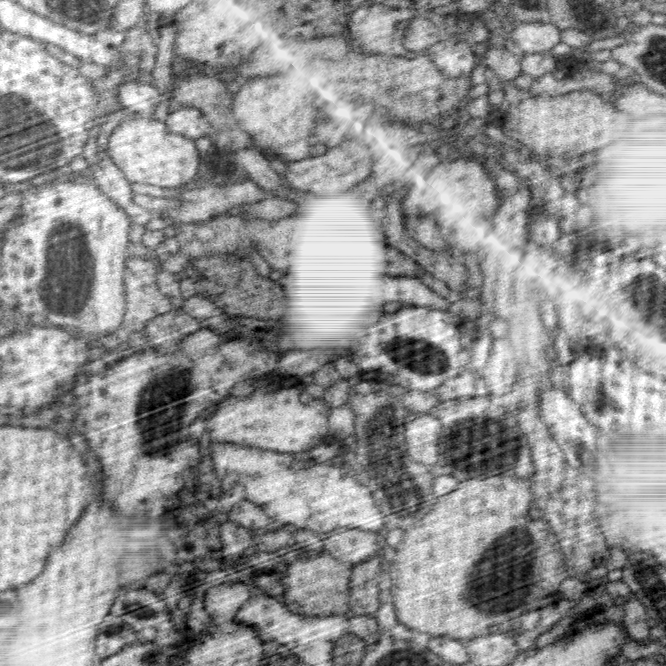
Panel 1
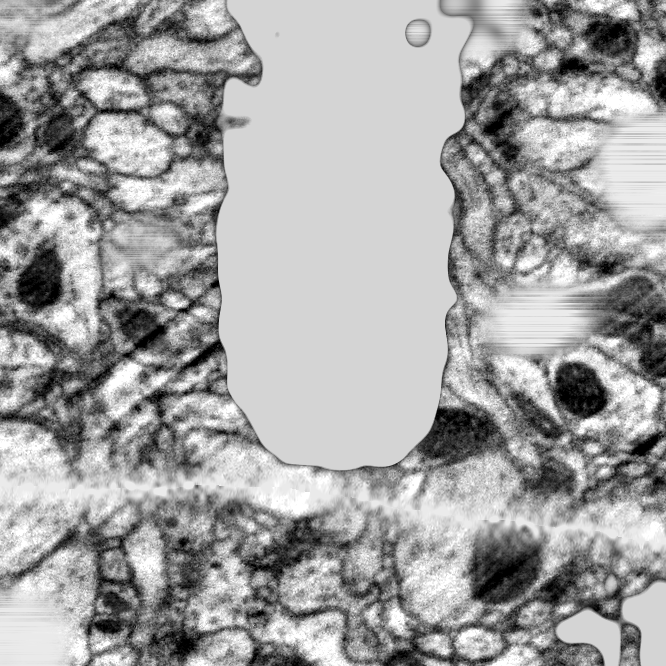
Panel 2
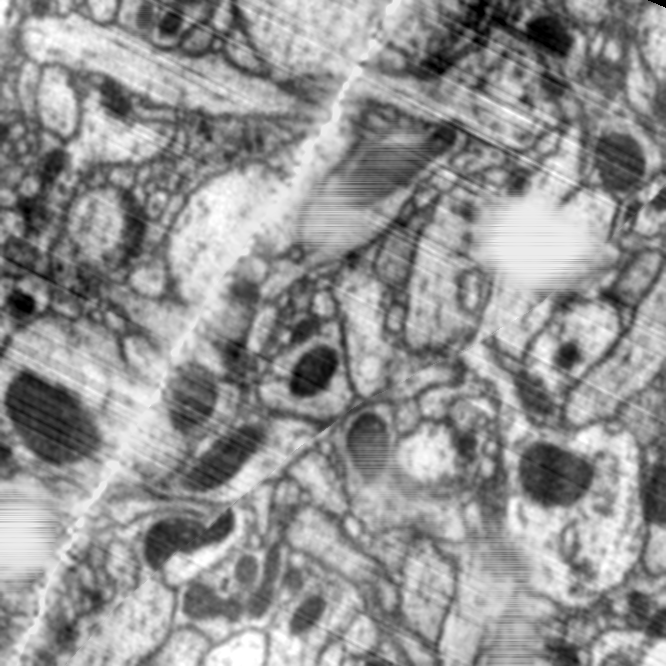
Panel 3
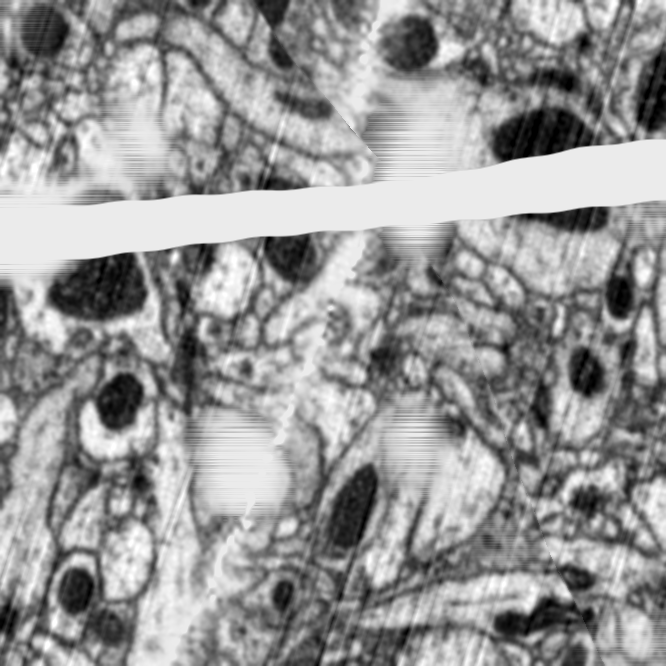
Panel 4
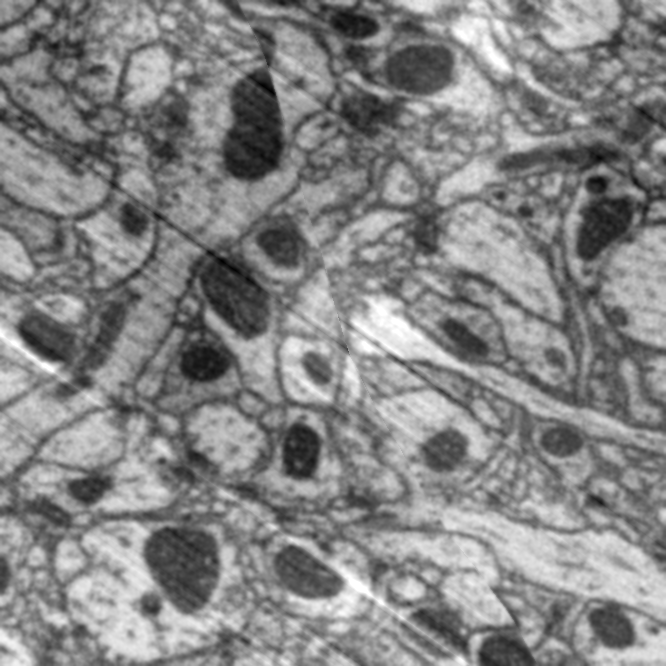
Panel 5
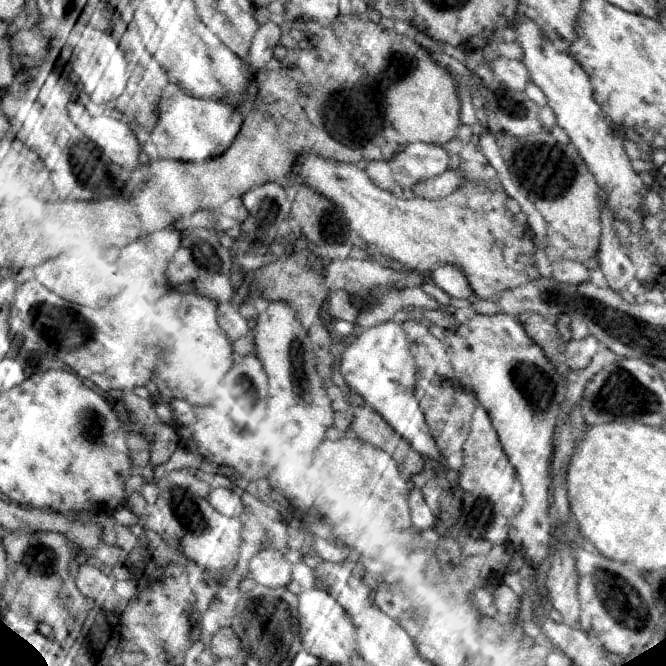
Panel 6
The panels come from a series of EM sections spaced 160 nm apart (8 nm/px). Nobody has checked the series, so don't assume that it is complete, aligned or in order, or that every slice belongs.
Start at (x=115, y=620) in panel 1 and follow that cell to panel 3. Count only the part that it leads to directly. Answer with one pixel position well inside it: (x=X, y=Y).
(x=136, y=11)

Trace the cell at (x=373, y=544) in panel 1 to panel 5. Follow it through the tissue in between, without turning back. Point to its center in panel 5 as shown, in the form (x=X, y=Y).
(x=399, y=189)

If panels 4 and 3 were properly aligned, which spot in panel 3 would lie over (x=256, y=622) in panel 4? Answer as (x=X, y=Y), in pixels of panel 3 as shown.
(x=491, y=101)

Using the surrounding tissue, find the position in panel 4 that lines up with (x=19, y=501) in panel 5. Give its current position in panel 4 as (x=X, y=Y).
(x=120, y=53)

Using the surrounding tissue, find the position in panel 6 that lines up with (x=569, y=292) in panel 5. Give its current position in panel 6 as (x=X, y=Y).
(x=545, y=438)

